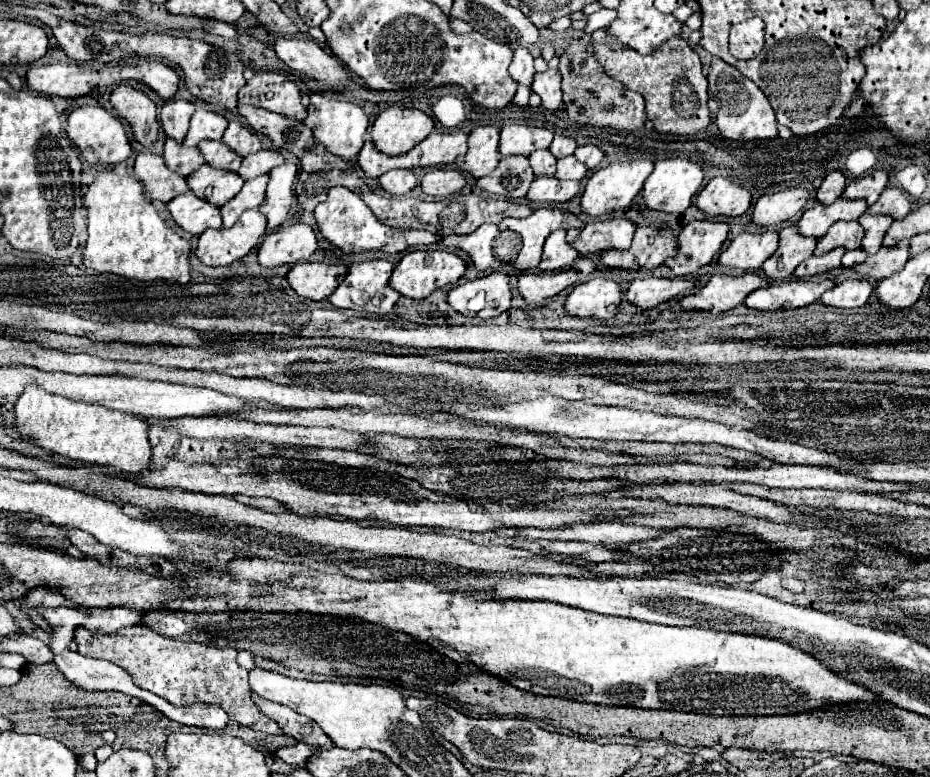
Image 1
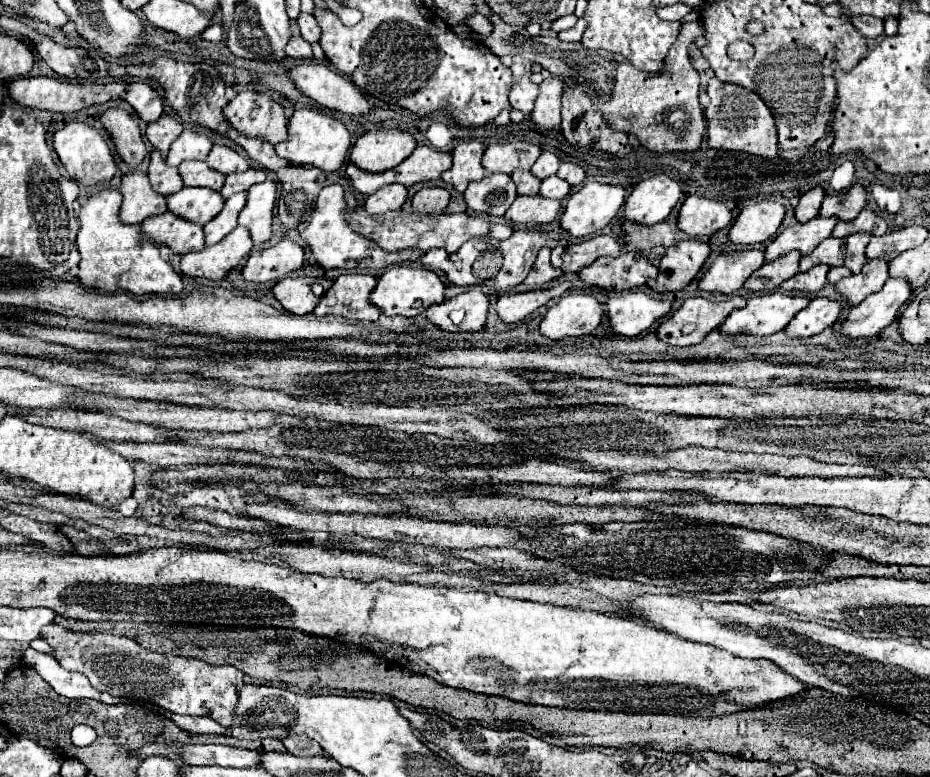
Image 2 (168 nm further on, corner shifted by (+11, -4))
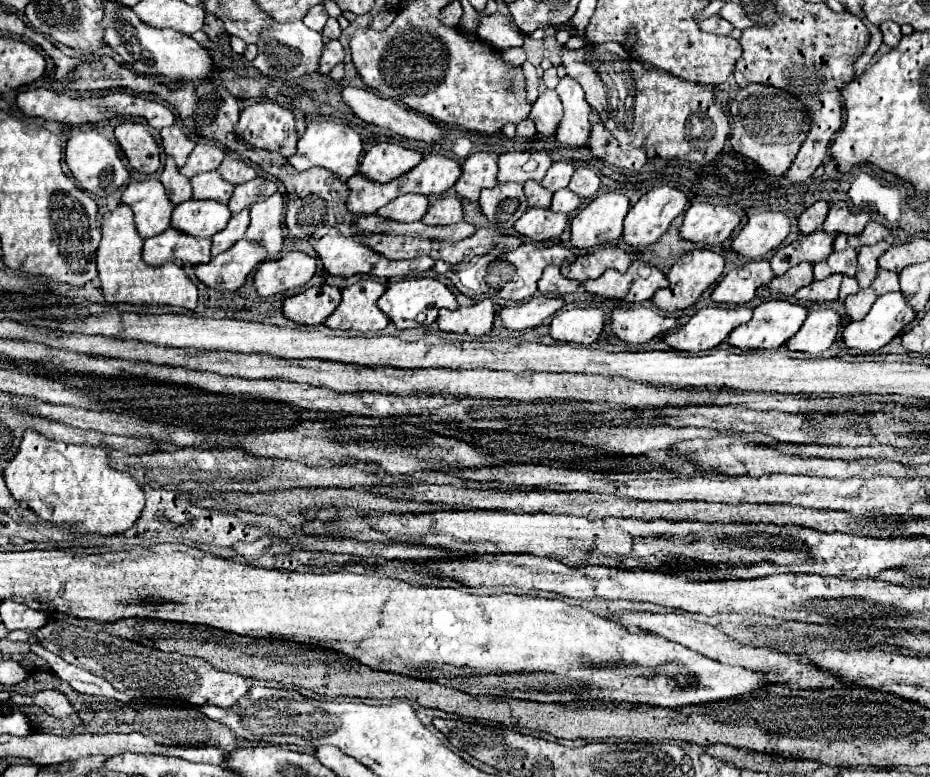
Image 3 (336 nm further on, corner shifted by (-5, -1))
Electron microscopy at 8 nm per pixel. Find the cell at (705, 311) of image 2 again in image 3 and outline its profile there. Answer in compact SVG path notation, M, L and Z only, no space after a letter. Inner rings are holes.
M702 307L690 321L664 335L664 341L672 349L698 353L720 345L732 329L752 319L752 309L748 307Z

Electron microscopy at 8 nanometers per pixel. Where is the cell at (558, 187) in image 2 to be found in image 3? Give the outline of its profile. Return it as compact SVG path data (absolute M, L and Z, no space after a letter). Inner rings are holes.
M558 189L556 193L554 193L554 199L552 199L552 211L562 211L562 213L568 213L568 215L572 215L578 207L582 205L582 199L576 195L576 193L572 193L570 189Z

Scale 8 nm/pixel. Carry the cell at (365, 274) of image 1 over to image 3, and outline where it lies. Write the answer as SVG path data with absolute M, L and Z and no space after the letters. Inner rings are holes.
M376 279L356 281L342 291L342 301L338 309L324 323L328 327L356 329L362 333L382 331L390 323L388 315L384 315L384 311L380 311L376 305L384 291L386 285Z

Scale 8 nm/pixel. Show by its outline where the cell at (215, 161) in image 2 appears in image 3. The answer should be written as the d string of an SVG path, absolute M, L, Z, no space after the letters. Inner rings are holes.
M230 155L224 157L224 161L220 163L218 171L220 171L220 175L222 175L226 181L230 181L232 185L250 181L250 179L254 179L254 177L260 175L260 171L258 171L256 167L244 163L242 159L234 159L234 157L230 157Z

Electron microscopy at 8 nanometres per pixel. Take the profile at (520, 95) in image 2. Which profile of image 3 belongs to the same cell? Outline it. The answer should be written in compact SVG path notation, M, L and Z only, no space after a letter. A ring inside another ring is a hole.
M544 89L536 103L532 105L530 119L536 123L538 133L542 135L554 135L556 125L560 121L562 113L562 101L554 89Z

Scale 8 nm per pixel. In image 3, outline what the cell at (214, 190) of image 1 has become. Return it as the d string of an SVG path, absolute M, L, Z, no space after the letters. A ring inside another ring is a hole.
M190 199L176 205L172 213L172 225L184 229L184 233L192 233L194 237L212 237L228 225L230 217L232 213L228 205L220 201Z

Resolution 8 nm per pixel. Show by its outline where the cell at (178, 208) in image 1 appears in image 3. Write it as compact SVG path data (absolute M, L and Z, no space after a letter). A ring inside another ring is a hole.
M168 227L166 231L148 237L144 241L144 253L142 259L148 265L160 265L166 261L174 261L174 263L192 263L192 265L200 265L200 263L208 263L210 261L210 247L212 247L212 239L206 237L192 237L188 233L182 233L174 227Z

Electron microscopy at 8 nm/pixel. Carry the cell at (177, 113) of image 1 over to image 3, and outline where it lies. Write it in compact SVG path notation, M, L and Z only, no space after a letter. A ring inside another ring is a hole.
M170 125L170 127L164 127L160 131L162 135L162 145L164 145L164 151L166 155L172 155L176 159L176 165L182 167L190 155L190 151L194 149L196 141L194 137L188 137L184 135L184 131L178 127L178 125Z

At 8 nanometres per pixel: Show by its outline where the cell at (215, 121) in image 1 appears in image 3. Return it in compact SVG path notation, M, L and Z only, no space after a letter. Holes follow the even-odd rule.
M200 141L194 151L190 153L186 165L180 169L180 173L184 173L186 177L192 177L196 173L202 173L202 171L212 171L216 169L224 159L224 151L212 143L212 141Z

